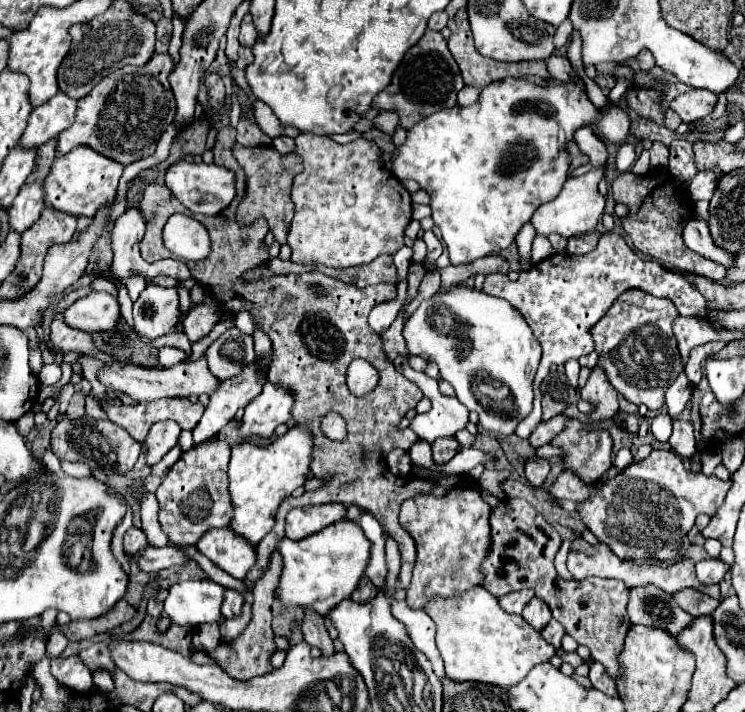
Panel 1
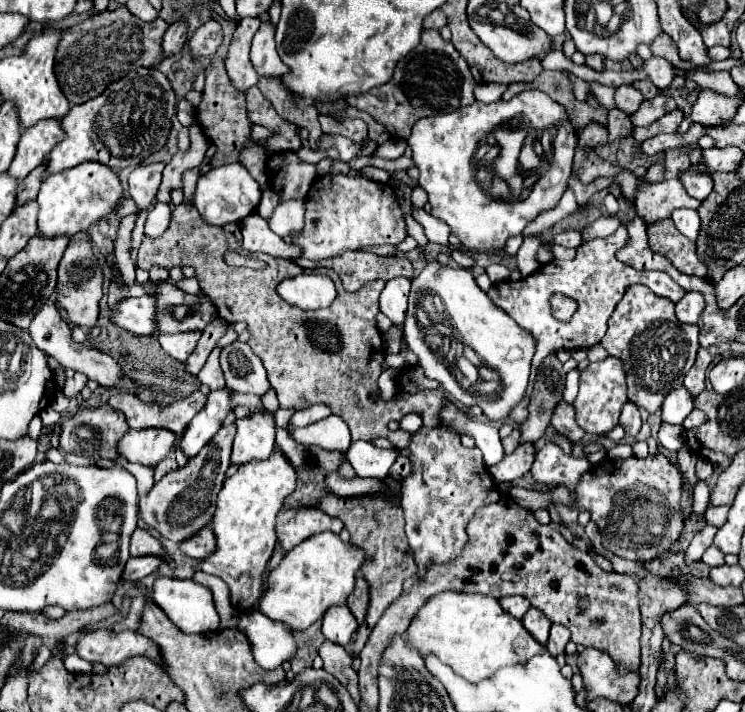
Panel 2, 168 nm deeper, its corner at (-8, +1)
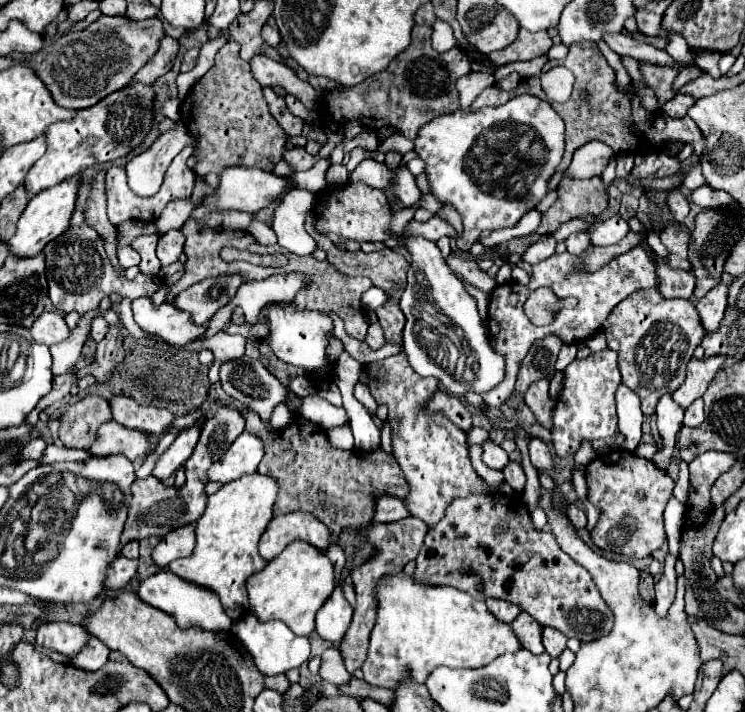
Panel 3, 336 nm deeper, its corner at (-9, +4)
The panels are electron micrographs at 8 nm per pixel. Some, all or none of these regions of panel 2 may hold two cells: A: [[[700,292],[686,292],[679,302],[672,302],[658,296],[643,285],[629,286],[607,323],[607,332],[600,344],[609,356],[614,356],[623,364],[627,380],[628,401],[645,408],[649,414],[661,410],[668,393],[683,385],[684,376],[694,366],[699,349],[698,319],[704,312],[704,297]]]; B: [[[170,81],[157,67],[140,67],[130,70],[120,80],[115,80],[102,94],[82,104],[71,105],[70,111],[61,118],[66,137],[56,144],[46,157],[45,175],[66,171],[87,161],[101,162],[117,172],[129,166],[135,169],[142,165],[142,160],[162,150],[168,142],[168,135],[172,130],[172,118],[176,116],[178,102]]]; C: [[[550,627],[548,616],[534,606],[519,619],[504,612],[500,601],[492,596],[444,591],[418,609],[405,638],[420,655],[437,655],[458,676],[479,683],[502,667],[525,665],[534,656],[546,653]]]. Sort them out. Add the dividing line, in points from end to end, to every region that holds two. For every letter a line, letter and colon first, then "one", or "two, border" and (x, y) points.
A: two, border (675, 303), (674, 314), (677, 319), (682, 323), (696, 325)
B: one
C: two, border (521, 619), (522, 625), (544, 645)

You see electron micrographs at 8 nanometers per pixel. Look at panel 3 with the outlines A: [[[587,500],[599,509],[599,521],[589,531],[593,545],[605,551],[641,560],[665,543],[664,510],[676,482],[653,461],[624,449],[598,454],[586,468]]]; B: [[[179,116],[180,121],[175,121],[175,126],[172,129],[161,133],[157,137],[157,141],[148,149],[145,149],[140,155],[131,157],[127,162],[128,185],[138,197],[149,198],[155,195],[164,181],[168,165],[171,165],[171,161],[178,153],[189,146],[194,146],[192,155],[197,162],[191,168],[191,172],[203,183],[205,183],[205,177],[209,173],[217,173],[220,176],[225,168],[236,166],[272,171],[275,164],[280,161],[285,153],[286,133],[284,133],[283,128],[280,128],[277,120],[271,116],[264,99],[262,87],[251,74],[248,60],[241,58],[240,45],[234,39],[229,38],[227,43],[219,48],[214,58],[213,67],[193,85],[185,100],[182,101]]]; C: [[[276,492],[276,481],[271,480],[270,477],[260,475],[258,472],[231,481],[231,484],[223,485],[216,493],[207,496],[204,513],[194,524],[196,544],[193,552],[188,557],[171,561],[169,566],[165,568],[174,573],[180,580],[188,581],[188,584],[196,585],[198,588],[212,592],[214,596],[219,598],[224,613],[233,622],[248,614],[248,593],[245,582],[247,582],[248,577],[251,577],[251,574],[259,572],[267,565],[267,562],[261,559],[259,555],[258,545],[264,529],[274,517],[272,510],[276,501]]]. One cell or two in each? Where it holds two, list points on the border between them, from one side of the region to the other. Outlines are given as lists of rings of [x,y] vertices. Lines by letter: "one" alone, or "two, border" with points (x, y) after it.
A: one
B: two, border (181, 120), (183, 126), (193, 137), (194, 145)
C: one

